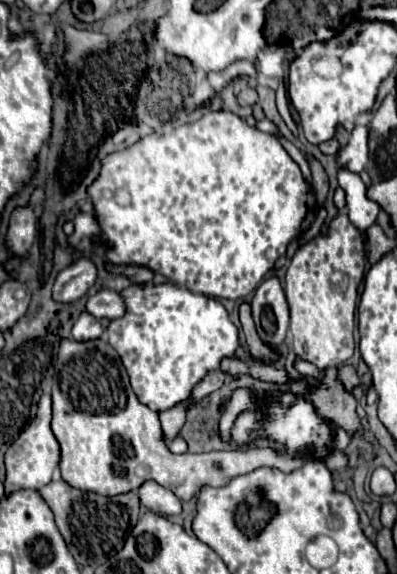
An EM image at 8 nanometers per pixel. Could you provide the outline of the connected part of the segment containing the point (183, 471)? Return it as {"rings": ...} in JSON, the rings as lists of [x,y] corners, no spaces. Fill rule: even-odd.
{"rings":[[[105,336],[87,342],[61,340],[51,398],[51,428],[61,444],[61,476],[79,490],[113,496],[139,488],[145,480],[157,480],[161,486],[173,490],[179,500],[191,500],[203,486],[225,486],[235,476],[253,472],[255,468],[275,466],[281,472],[293,472],[309,460],[305,454],[287,456],[283,450],[275,452],[273,448],[255,446],[209,454],[171,454],[163,440],[157,412],[137,400],[125,366]]]}

